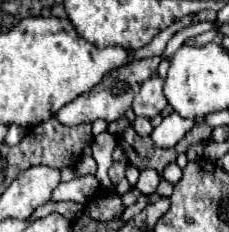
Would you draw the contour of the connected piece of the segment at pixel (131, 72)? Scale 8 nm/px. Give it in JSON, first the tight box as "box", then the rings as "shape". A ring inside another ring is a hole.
{"box":[55,58,161,128],"shape":[[[145,58],[145,60],[137,60],[137,62],[131,62],[127,66],[121,66],[119,70],[113,70],[109,76],[105,76],[101,80],[101,84],[97,84],[93,90],[89,90],[87,94],[81,94],[79,98],[75,98],[73,102],[65,104],[57,114],[55,118],[67,126],[67,128],[73,128],[77,124],[83,124],[83,122],[93,122],[97,118],[105,120],[105,122],[113,122],[117,118],[121,118],[129,108],[131,108],[131,102],[135,98],[135,94],[139,92],[139,84],[143,84],[145,80],[149,80],[157,66],[159,66],[159,60],[161,58]]]}

